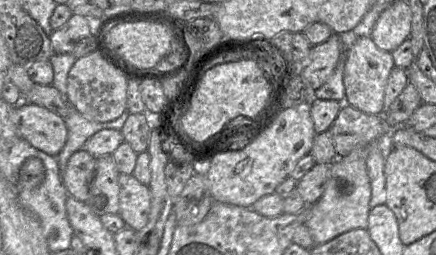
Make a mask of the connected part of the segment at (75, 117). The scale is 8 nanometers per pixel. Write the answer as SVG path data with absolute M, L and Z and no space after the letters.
M73 106L70 114L64 118L68 135L66 143L57 156L60 174L67 166L69 158L78 150L81 150L85 142L98 131L104 129L121 130L130 113L126 110L119 118L110 122L94 122L84 118Z

